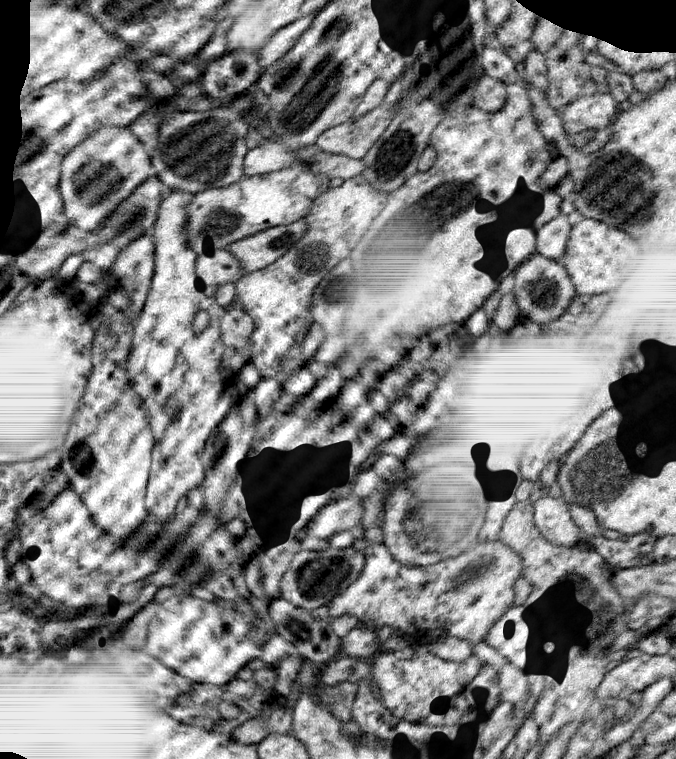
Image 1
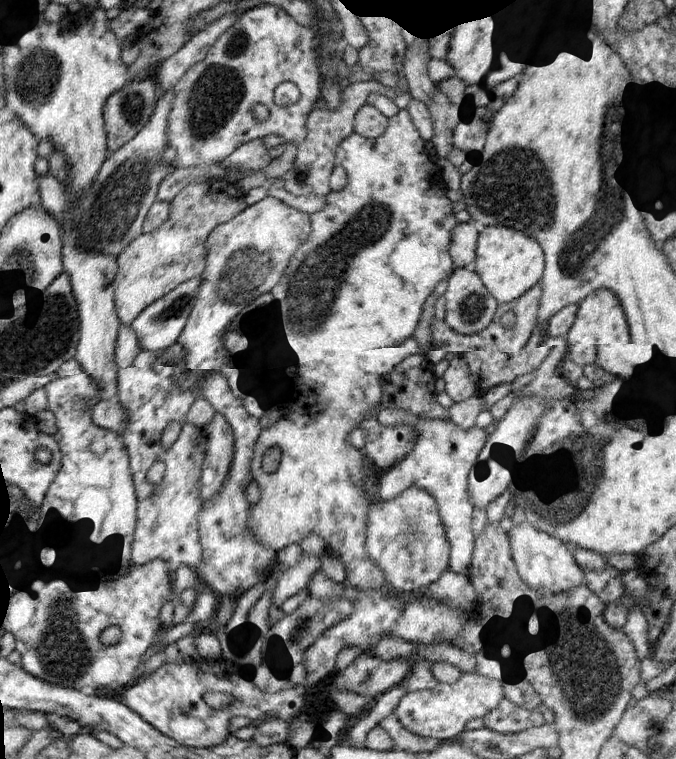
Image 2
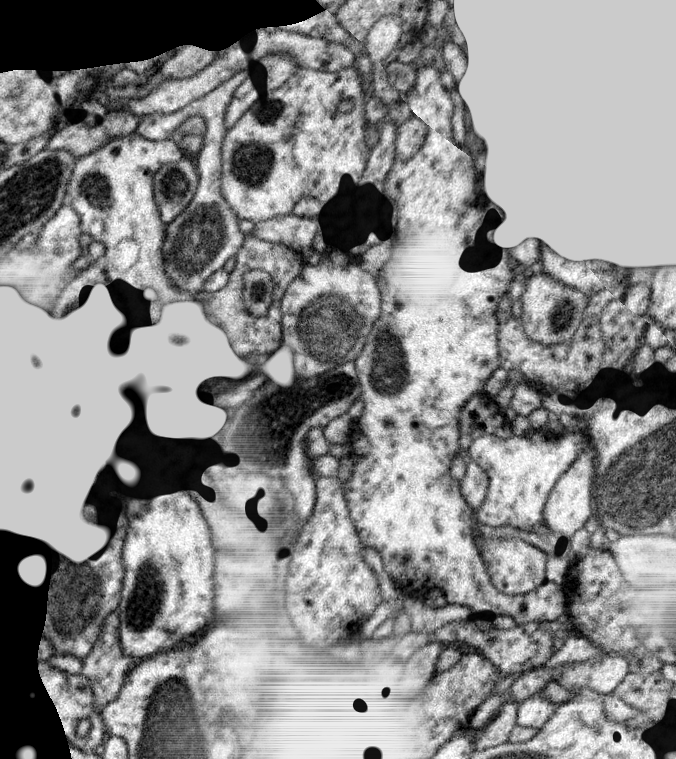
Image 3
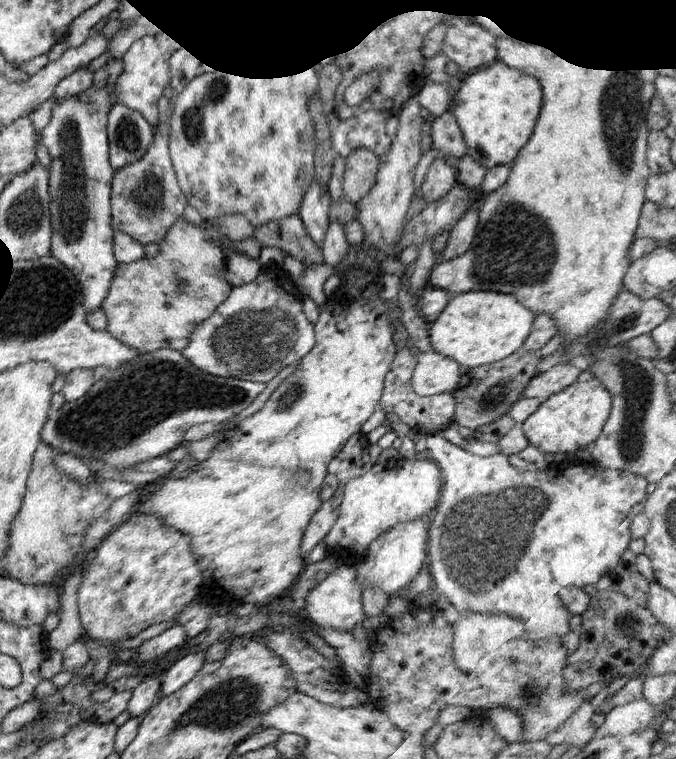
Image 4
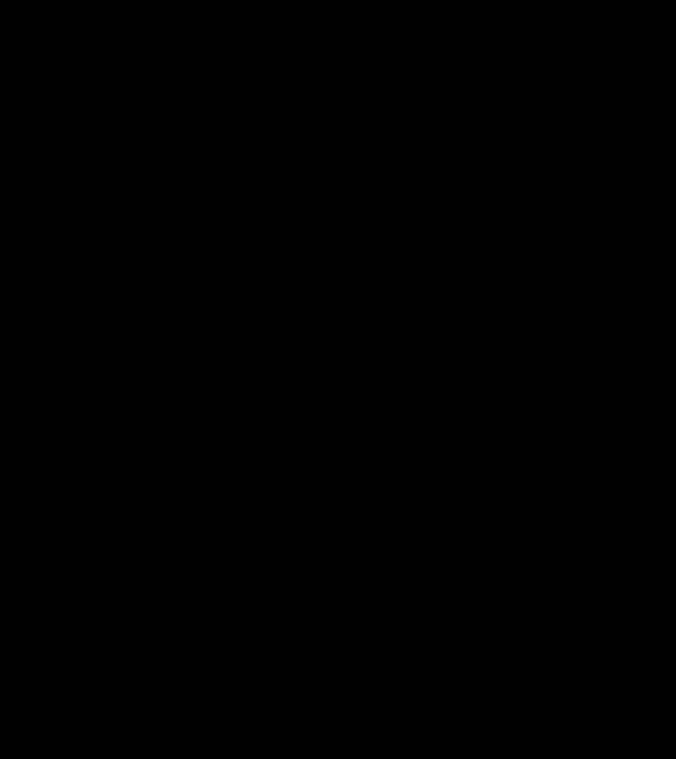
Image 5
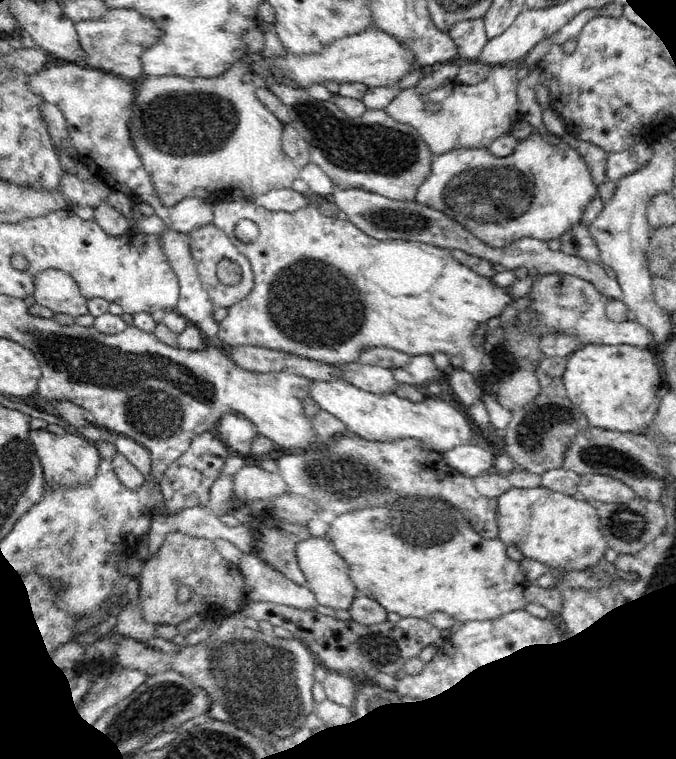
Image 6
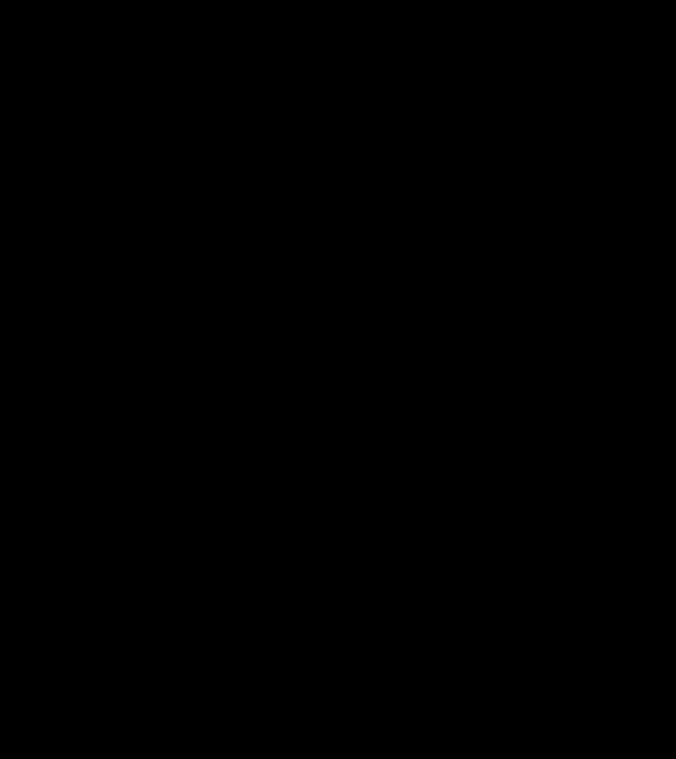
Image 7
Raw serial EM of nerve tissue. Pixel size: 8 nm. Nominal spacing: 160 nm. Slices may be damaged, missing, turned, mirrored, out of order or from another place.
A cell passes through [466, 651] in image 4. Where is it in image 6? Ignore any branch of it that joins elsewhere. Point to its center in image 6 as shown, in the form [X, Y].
[329, 586]

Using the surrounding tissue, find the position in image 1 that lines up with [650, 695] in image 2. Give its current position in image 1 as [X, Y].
[644, 660]

